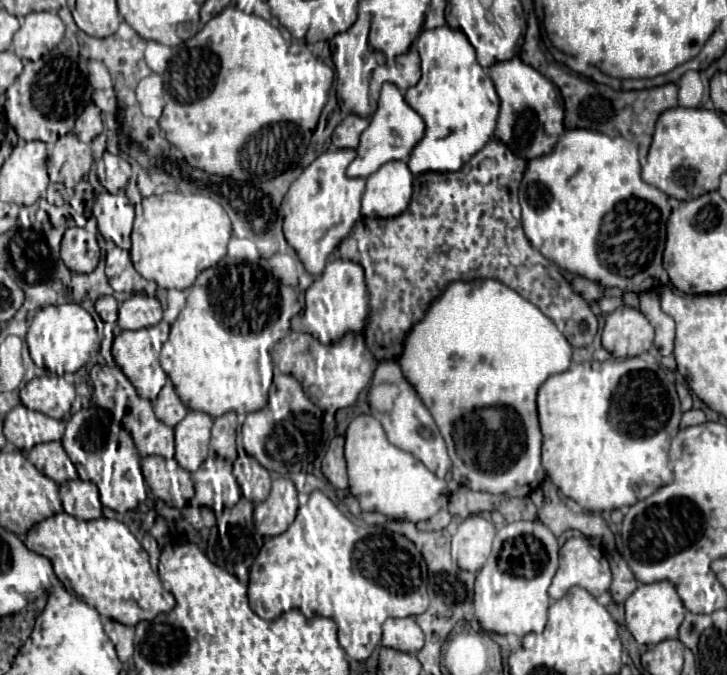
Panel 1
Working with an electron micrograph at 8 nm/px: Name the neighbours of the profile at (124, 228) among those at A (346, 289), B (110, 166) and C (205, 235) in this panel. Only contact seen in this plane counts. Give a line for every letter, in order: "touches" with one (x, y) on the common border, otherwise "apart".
A: apart
B: touches (115, 193)
C: touches (130, 238)

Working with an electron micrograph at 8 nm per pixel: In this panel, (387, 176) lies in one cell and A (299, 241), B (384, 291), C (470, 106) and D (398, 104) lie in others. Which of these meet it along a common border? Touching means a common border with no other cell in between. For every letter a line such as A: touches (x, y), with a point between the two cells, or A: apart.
A: touches (361, 197)
B: touches (404, 209)
C: touches (408, 168)
D: touches (383, 164)

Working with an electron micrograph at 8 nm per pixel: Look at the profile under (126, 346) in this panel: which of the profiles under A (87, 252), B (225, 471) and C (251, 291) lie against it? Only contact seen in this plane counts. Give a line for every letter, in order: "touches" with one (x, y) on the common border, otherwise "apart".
A: apart
B: apart
C: touches (169, 331)

